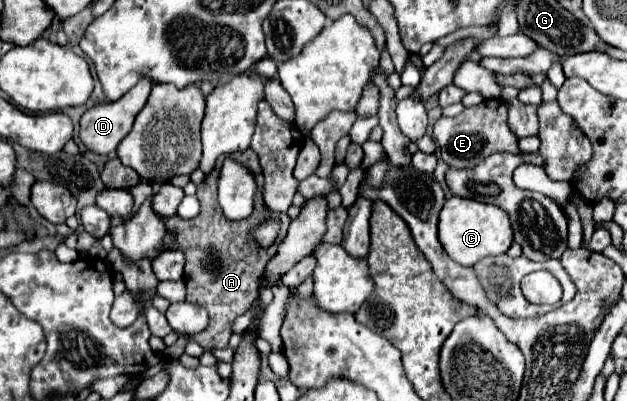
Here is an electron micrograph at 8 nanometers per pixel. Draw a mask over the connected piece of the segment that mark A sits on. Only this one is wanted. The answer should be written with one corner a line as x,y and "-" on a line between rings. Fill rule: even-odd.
216,166
210,174
206,174
204,182
198,184
198,200
202,206
198,218
194,218
194,220
184,220
184,218
176,218
176,216
164,218
166,228
176,232
176,242
172,244
172,250
182,250
186,256
186,268
184,268
184,282
188,288
186,300
194,302
194,304
198,302
210,314
210,322
208,322
206,330
202,330
194,336
180,336
176,344
172,344
164,350
166,358
178,358
180,354
184,354
184,348
190,340
198,342
204,350
228,348
228,340
232,336
232,324
242,312
250,310
258,302
258,288
264,282
266,266
276,256
276,250
278,250
282,238
286,236
288,224
290,224
288,214
284,214
284,212
274,214
266,208
262,192
260,192
260,196
256,196
256,212
252,216
248,216
248,220
238,220
238,222
228,220
222,214
222,210
218,208
218,198
216,198
218,168
220,166
-
268,218
278,218
282,222
282,228
278,232
276,242
268,250
262,250
250,238
248,232
250,232
250,228
258,226
260,222
264,222

